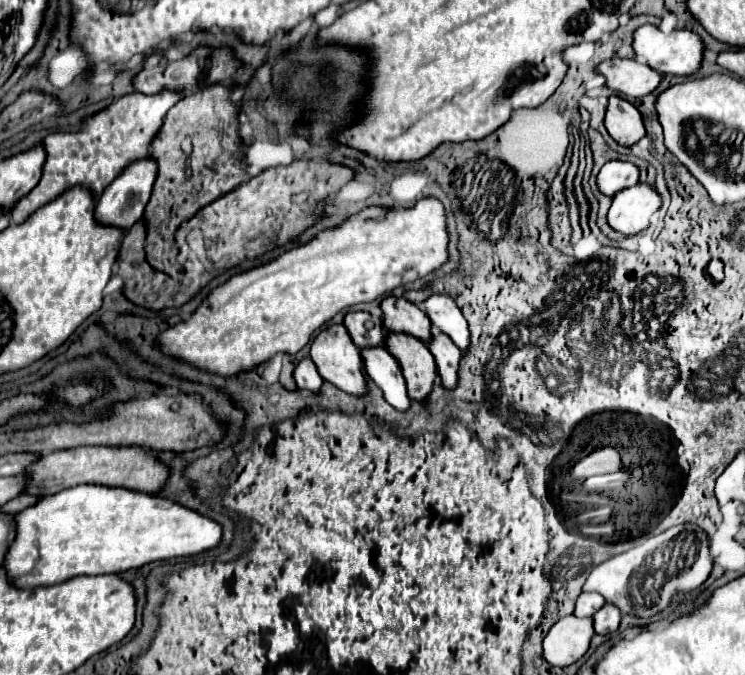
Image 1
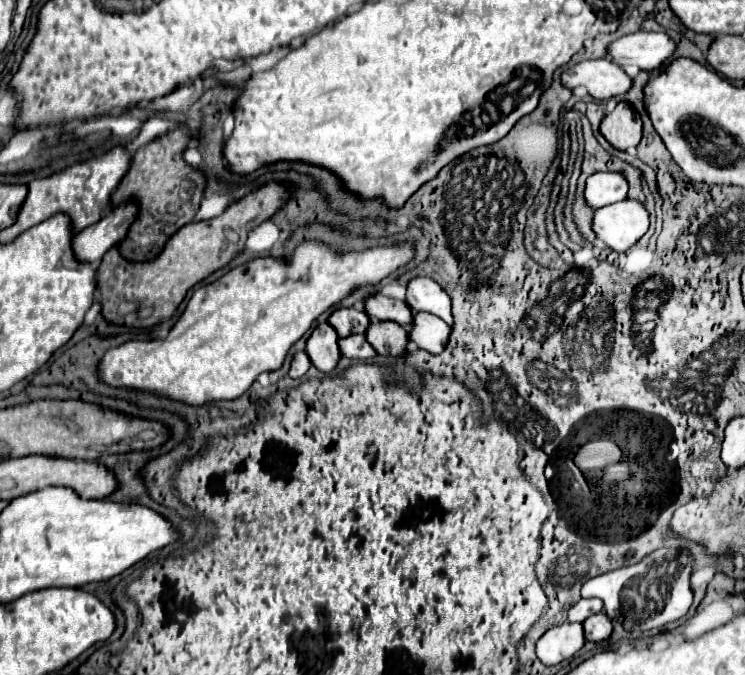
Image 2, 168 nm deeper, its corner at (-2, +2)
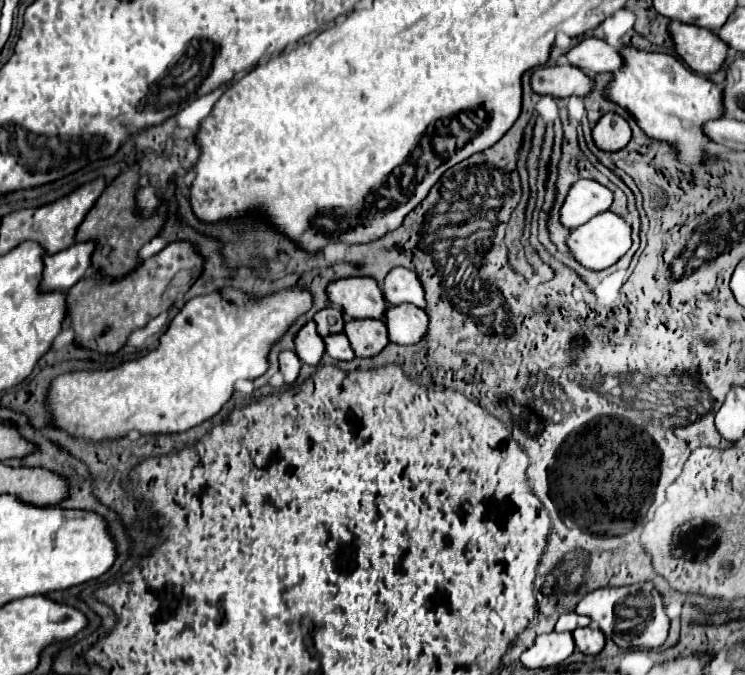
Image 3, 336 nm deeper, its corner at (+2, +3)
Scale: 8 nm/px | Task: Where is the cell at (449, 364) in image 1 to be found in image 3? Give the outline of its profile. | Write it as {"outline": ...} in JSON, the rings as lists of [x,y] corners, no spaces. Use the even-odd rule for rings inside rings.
{"outline":[[[414,304],[388,308],[384,318],[390,342],[394,344],[418,344],[428,336],[428,314]]]}

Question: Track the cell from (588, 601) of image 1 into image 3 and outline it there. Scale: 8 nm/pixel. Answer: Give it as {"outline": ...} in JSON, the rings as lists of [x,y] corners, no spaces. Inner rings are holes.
{"outline":[[[566,612],[556,622],[558,632],[574,632],[580,626],[590,626],[590,616],[582,616],[582,614],[576,614],[576,612]]]}

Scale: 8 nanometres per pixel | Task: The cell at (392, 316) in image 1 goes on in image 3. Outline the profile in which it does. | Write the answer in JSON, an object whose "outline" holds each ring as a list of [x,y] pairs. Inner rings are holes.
{"outline":[[[342,278],[328,286],[328,298],[344,308],[348,318],[384,318],[386,300],[374,278]]]}

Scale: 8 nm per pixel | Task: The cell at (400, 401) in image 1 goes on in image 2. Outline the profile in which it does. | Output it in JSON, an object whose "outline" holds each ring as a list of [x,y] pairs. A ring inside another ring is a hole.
{"outline":[[[352,335],[352,337],[340,339],[340,351],[342,351],[342,357],[348,357],[348,359],[368,359],[376,355],[376,351],[372,349],[372,345],[368,345],[364,335]]]}

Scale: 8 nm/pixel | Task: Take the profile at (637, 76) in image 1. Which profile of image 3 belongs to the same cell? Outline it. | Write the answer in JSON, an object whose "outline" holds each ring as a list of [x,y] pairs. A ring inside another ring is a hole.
{"outline":[[[572,64],[546,66],[532,74],[532,88],[538,94],[552,94],[556,98],[588,96],[594,90],[594,78]]]}

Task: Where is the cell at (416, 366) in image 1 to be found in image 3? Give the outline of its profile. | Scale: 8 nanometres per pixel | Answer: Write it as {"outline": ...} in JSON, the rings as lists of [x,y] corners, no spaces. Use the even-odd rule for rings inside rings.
{"outline":[[[348,320],[344,334],[348,334],[348,340],[360,358],[380,354],[390,342],[382,320]]]}

